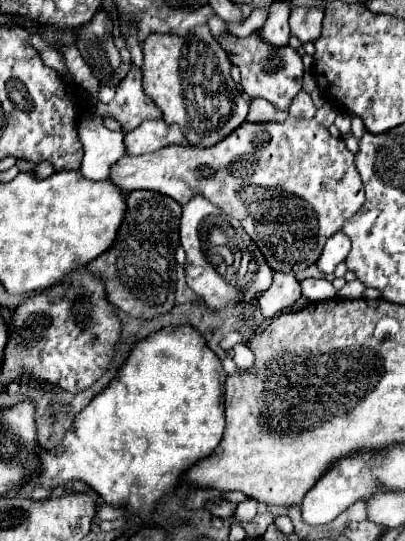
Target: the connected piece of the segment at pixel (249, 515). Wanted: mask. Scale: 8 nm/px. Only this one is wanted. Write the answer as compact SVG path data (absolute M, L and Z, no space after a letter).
M246 499L244 503L238 503L236 519L240 519L240 521L252 521L254 515L256 515L256 507L258 507L256 499Z

